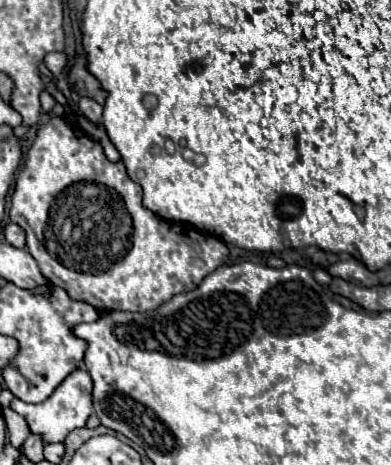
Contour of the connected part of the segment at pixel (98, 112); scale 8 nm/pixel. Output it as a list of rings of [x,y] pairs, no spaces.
[[[82,97],[80,103],[78,103],[78,107],[80,107],[80,113],[84,117],[88,117],[92,123],[98,123],[100,121],[100,117],[102,117],[102,105],[98,105],[96,101]]]

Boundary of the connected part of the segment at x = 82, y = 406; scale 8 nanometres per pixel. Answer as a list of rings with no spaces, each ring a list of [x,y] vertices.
[[[80,367],[74,373],[70,373],[64,379],[64,383],[46,401],[42,401],[38,405],[28,405],[28,403],[22,403],[20,399],[12,399],[10,407],[26,419],[30,433],[42,435],[44,443],[60,443],[66,439],[66,435],[70,431],[86,427],[86,421],[94,411],[92,409],[92,379],[90,379],[88,371],[84,367]]]

